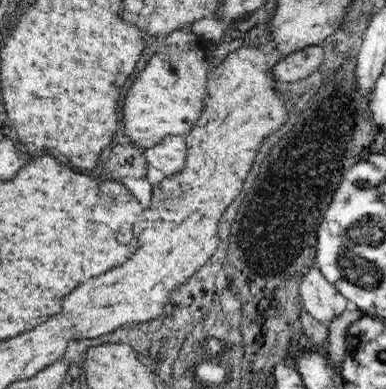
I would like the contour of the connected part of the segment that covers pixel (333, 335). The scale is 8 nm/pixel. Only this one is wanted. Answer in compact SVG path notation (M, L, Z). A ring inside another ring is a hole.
M349 303L350 307L345 309L345 312L335 318L329 325L328 331L328 359L337 367L342 367L342 361L346 353L346 332L349 326L355 321L360 319L364 314L358 308L353 307Z

